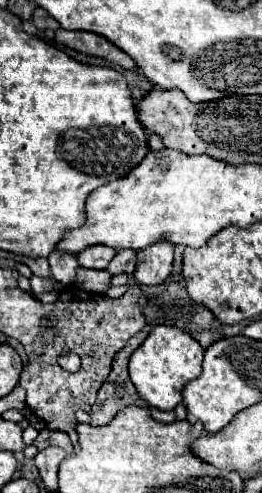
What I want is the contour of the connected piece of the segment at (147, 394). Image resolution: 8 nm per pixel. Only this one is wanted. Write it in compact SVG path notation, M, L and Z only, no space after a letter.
M158 325L148 333L140 349L132 353L128 363L130 379L148 405L160 411L172 411L182 401L182 387L202 373L202 355L204 349L186 331L170 325Z

